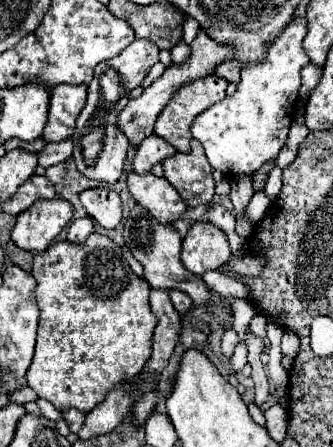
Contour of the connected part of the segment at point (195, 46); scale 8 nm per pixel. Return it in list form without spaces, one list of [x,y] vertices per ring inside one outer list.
[[[199,30],[199,34],[195,36],[195,40],[189,44],[191,46],[191,56],[187,62],[183,64],[171,64],[167,66],[167,70],[163,72],[163,76],[159,80],[155,80],[149,88],[143,90],[143,94],[135,100],[129,100],[129,104],[123,108],[123,112],[119,114],[117,118],[117,124],[119,128],[123,128],[125,136],[133,142],[133,144],[141,144],[143,142],[143,136],[149,136],[153,132],[153,124],[155,124],[155,118],[161,114],[161,110],[165,108],[165,104],[173,98],[173,94],[189,84],[189,82],[195,82],[203,76],[209,76],[215,72],[215,68],[225,62],[225,60],[233,60],[235,58],[235,48],[231,44],[221,44],[217,40],[211,40],[211,36],[207,36],[207,32]]]

